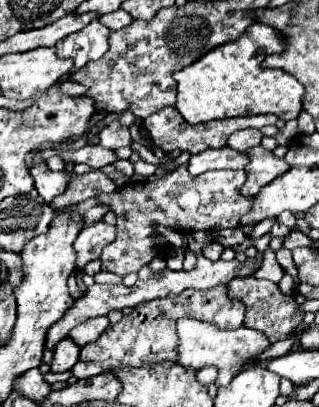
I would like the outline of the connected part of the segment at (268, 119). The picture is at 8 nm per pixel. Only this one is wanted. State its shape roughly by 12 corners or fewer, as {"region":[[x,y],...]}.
{"region":[[174,106],[142,120],[166,154],[224,148],[230,134],[276,124],[278,116],[238,116],[190,126]]}

